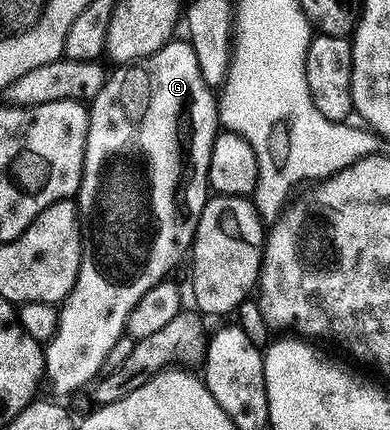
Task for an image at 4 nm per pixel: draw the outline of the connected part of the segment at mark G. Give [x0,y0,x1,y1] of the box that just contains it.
[44,40,220,394]

